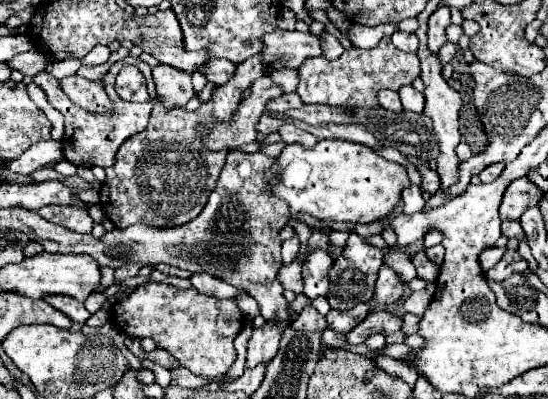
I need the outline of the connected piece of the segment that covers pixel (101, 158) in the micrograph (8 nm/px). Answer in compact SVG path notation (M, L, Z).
M126 57L126 59L122 59L122 61L116 61L116 63L112 65L112 69L110 69L110 71L104 75L104 79L102 79L104 85L106 85L104 89L106 89L108 97L113 101L111 116L86 111L73 103L66 103L66 105L64 105L62 99L64 99L66 95L64 95L62 89L60 89L60 81L58 81L56 77L46 77L46 71L42 71L42 73L38 73L38 75L32 77L32 81L34 81L38 87L44 89L44 93L46 93L46 97L48 97L48 103L50 103L54 109L58 109L58 111L66 117L66 123L64 123L64 125L66 125L66 133L64 133L64 139L62 139L62 145L64 145L62 151L64 151L64 159L70 161L72 165L76 165L76 167L94 167L94 165L98 165L98 167L110 167L110 165L114 165L114 155L116 155L118 147L120 147L128 137L132 137L134 133L140 133L140 131L146 129L148 119L150 119L150 113L152 113L152 101L148 101L148 103L128 103L128 101L120 99L118 93L116 93L116 89L114 89L116 75L118 75L118 71L120 71L122 67L126 67L126 65L134 65L134 67L138 67L138 69L144 73L144 77L146 77L146 81L148 81L148 93L150 93L152 99L156 97L156 89L154 89L154 81L152 81L152 69L150 69L148 63L144 63L142 59L136 59L136 57Z

